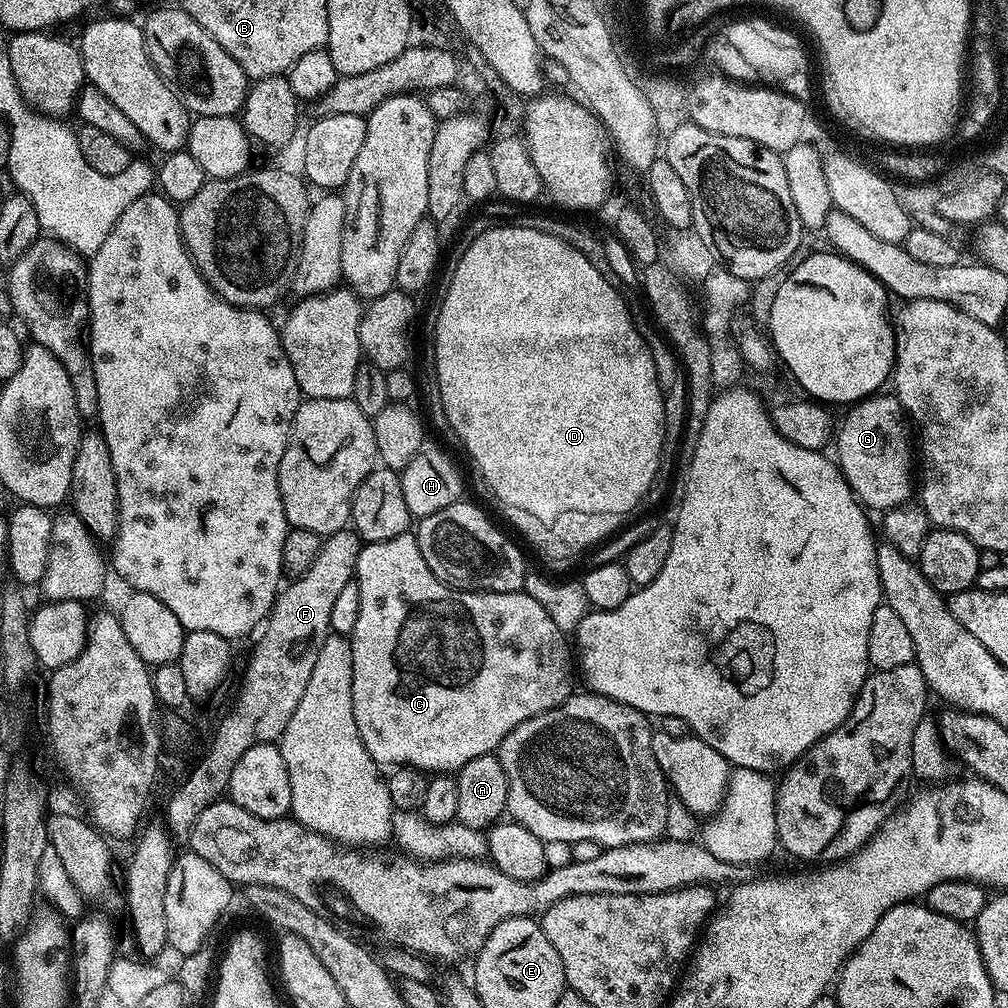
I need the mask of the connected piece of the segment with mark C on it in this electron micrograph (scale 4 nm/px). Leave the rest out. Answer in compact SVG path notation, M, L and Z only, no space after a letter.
M411 531L398 534L398 538L386 538L386 542L365 543L356 562L354 582L360 591L358 622L350 637L352 642L352 701L354 722L366 750L381 766L408 764L425 774L452 774L470 758L495 753L500 744L522 722L543 712L549 712L566 702L573 695L572 672L574 676L574 652L566 633L558 626L542 605L526 591L519 592L466 592L441 584L440 579L426 566L426 558L418 550L418 542Z

